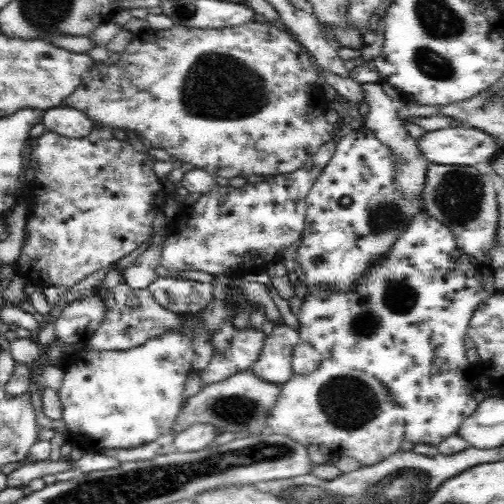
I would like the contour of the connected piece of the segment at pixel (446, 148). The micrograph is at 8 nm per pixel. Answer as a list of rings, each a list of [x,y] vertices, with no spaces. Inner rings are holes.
[[[456,126],[426,131],[417,147],[429,164],[473,167],[500,152],[501,145],[480,129]]]

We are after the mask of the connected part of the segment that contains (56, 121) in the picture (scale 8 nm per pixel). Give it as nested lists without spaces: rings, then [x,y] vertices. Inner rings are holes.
[[[68,106],[45,111],[43,123],[46,129],[68,138],[86,138],[97,126],[86,113]]]

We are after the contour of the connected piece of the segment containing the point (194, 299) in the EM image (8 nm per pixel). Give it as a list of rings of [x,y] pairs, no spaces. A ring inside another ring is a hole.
[[[171,276],[166,278],[157,277],[147,290],[152,294],[153,299],[162,308],[175,313],[176,315],[196,313],[204,310],[213,296],[213,286],[211,284],[202,284],[192,280],[183,280],[180,276]]]

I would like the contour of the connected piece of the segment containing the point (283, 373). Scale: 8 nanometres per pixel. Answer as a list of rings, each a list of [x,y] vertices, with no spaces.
[[[286,325],[274,329],[264,339],[259,359],[252,365],[252,371],[265,382],[284,385],[293,378],[292,350],[299,342],[296,330]]]

